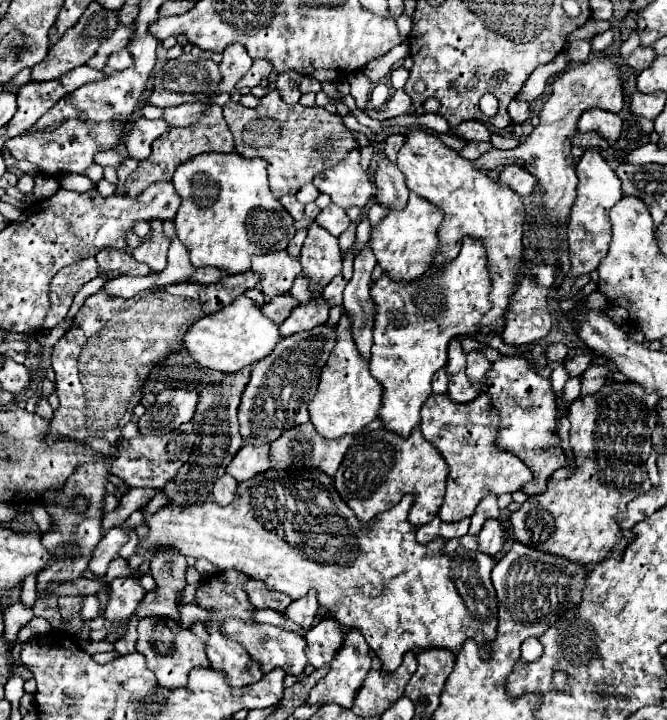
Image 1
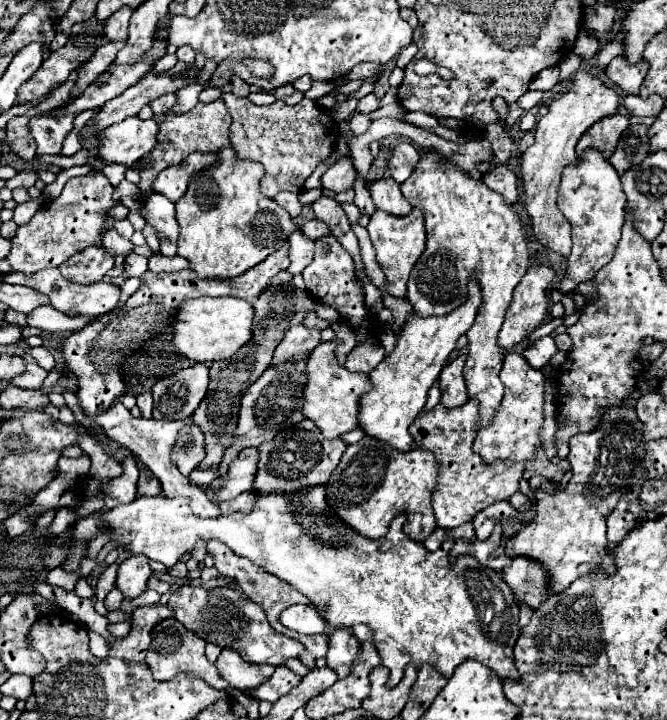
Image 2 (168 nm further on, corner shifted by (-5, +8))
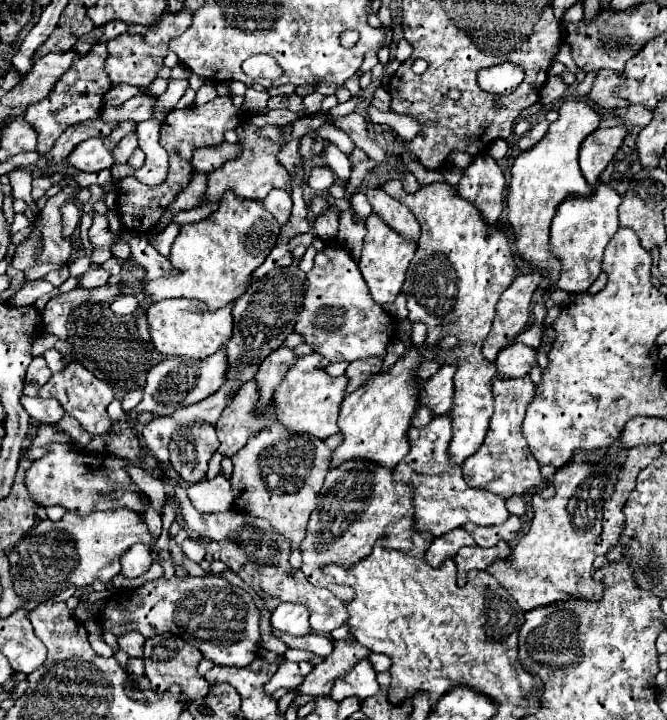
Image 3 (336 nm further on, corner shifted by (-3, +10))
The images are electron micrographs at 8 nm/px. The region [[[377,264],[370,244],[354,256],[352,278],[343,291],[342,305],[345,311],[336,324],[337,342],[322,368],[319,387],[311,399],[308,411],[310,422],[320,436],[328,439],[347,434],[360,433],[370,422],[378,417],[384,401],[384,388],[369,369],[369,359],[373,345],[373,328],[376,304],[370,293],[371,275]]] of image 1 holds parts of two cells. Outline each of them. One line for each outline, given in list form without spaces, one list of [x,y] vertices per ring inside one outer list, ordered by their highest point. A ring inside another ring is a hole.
[[[370,244],[354,256],[352,278],[343,291],[342,305],[352,318],[352,334],[357,349],[365,359],[370,359],[373,345],[373,328],[376,315],[376,304],[370,293],[371,275],[377,264]]]
[[[344,313],[336,324],[337,342],[322,368],[319,387],[311,399],[308,411],[310,422],[320,436],[328,439],[347,434],[360,433],[370,422],[378,417],[384,401],[384,388],[369,369],[369,359],[362,356],[352,334],[352,318]]]

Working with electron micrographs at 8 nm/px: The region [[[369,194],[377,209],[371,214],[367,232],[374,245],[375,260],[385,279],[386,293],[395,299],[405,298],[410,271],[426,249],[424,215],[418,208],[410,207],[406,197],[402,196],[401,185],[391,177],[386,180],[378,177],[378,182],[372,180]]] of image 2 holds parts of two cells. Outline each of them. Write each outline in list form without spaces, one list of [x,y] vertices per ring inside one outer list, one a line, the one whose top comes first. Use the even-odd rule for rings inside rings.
[[[378,177],[378,182],[372,180],[369,194],[377,210],[383,210],[388,215],[401,217],[412,212],[413,207],[410,207],[406,197],[402,196],[401,185],[391,177],[386,180]]]
[[[413,208],[410,214],[401,217],[388,215],[387,212],[376,209],[374,214],[371,214],[369,221],[367,232],[374,245],[375,260],[385,279],[386,293],[395,299],[405,298],[410,271],[420,258],[421,252],[426,249],[424,215],[418,211],[418,208]]]

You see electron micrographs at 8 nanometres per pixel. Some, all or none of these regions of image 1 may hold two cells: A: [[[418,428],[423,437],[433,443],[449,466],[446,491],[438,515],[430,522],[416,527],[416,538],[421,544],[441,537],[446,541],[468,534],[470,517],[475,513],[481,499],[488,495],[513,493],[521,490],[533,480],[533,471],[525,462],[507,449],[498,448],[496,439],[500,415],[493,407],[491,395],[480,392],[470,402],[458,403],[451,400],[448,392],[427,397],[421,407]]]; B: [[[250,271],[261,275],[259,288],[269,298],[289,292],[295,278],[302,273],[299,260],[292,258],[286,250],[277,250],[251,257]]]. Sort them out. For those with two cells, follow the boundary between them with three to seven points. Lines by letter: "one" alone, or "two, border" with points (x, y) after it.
A: two, border (439, 515), (443, 521), (447, 522), (454, 522), (462, 517), (469, 517)
B: one

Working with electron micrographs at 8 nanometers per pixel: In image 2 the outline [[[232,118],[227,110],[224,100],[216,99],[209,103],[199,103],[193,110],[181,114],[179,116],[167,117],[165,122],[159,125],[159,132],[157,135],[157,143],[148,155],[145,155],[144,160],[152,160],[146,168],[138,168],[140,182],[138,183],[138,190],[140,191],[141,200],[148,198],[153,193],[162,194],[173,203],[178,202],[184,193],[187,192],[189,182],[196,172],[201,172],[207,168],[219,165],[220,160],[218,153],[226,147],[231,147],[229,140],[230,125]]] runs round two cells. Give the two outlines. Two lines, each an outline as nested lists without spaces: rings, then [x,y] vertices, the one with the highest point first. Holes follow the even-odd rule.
[[[216,99],[209,103],[199,103],[193,110],[179,116],[167,117],[165,122],[159,125],[157,143],[144,160],[152,160],[146,168],[138,168],[140,182],[138,190],[140,191],[141,200],[153,195],[153,183],[160,172],[169,166],[181,164],[186,157],[192,152],[214,152],[217,153],[226,147],[231,147],[229,140],[230,125],[232,118],[227,110],[224,100]]]
[[[192,152],[177,166],[169,166],[160,172],[153,183],[153,193],[162,194],[173,203],[187,192],[189,182],[196,172],[219,165],[218,153]]]

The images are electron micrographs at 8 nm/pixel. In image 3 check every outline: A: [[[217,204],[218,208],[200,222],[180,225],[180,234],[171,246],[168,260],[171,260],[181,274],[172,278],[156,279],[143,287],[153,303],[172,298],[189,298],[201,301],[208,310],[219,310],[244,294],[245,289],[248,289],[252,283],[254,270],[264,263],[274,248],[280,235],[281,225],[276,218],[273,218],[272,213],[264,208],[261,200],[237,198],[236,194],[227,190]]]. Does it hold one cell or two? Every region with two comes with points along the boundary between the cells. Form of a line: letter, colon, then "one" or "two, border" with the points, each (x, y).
A: one

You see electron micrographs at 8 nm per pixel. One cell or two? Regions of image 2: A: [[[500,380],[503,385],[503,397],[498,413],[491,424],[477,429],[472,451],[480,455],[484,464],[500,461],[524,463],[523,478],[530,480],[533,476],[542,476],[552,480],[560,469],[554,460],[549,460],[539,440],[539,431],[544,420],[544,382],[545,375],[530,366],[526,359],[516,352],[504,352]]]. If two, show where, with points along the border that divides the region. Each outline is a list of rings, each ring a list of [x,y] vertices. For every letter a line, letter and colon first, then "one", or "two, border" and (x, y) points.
A: one

